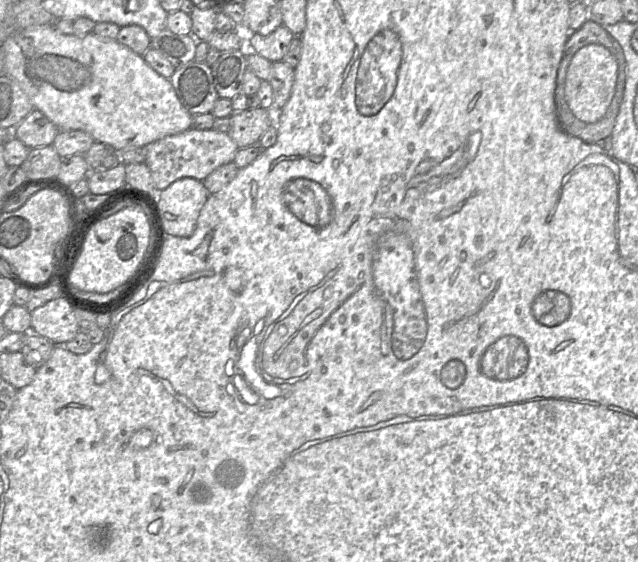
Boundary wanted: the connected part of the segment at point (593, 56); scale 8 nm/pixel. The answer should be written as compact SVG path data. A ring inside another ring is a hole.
M599 44L581 48L568 67L565 94L574 116L586 123L595 123L606 113L614 96L617 81L617 63L611 52Z

